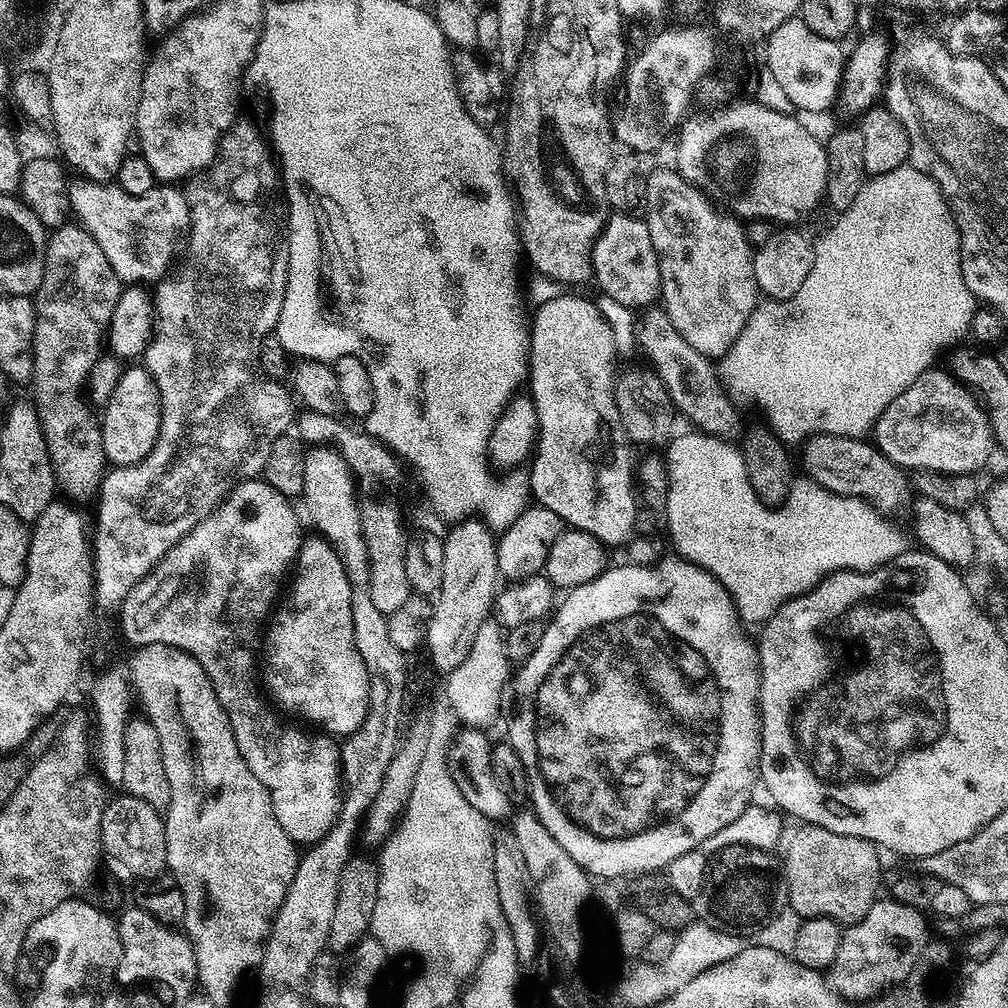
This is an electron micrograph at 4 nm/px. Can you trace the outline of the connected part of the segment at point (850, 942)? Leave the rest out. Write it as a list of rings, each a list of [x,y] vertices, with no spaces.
[[[891,898],[877,899],[862,919],[841,931],[838,954],[826,972],[833,990],[849,1002],[863,1002],[875,1000],[880,993],[902,984],[930,939],[924,916],[927,915],[921,909],[909,904]]]

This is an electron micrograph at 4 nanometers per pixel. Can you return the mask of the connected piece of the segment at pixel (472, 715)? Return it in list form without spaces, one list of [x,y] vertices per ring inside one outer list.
[[[484,623],[474,638],[469,656],[457,669],[447,673],[446,695],[453,702],[459,719],[467,727],[487,729],[487,724],[500,712],[504,689],[510,680],[510,661],[504,649],[504,637],[505,633],[495,623]]]

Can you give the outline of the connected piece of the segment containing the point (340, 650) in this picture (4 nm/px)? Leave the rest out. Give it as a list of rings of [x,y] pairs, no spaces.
[[[312,534],[301,543],[291,580],[292,589],[284,605],[283,600],[279,605],[280,613],[278,608],[271,617],[272,625],[271,620],[267,625],[264,680],[284,709],[310,722],[324,724],[327,735],[347,737],[365,720],[368,675],[366,662],[362,662],[358,646],[354,646],[354,614],[346,570],[331,544],[323,536]]]

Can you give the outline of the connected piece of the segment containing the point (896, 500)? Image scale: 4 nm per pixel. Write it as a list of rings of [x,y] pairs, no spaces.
[[[817,432],[803,441],[804,472],[816,484],[825,488],[825,493],[836,498],[865,500],[869,509],[881,512],[881,517],[892,518],[908,504],[908,495],[914,489],[910,476],[900,465],[880,453],[875,443],[854,436],[839,436]]]

